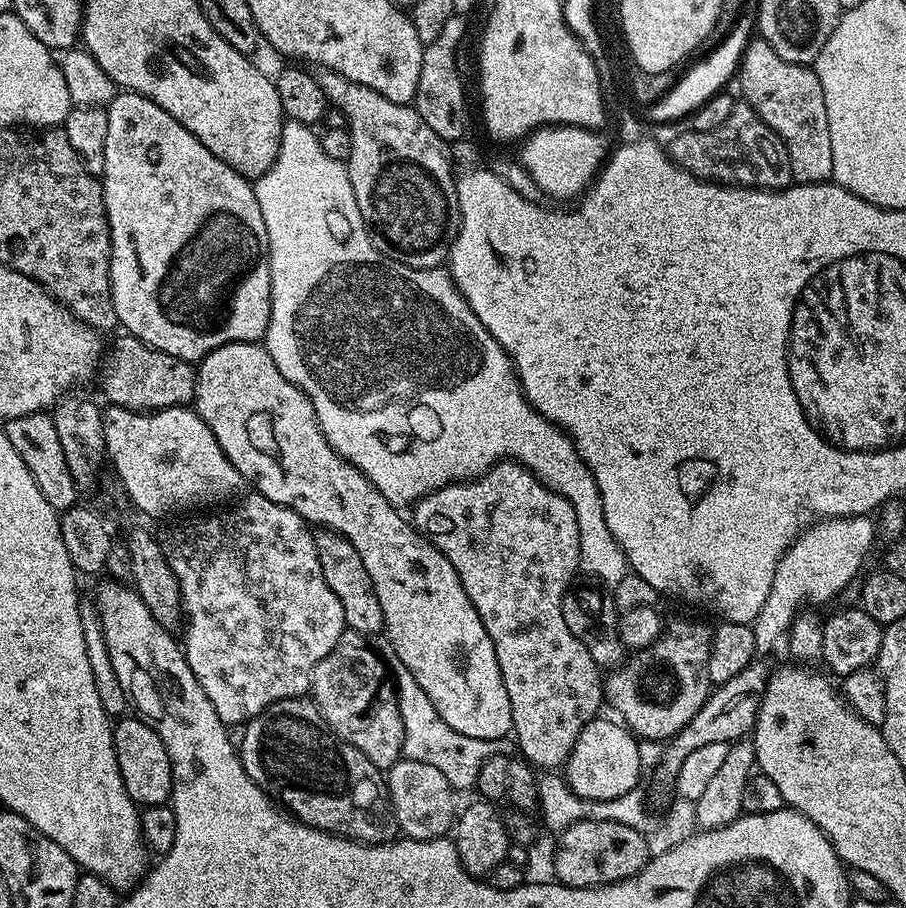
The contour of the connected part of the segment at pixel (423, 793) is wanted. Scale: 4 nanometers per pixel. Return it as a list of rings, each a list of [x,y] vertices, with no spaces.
[[[402,758],[386,770],[386,783],[396,827],[407,839],[439,840],[453,831],[458,815],[458,807],[452,801],[454,790],[435,766]]]

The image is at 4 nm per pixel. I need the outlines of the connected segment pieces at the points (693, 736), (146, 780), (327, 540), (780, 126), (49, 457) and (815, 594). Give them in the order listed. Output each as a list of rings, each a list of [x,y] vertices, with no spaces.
[[[756,660],[748,664],[746,670],[730,678],[729,682],[719,685],[709,695],[702,710],[691,719],[691,722],[667,741],[666,747],[661,751],[660,762],[654,769],[654,775],[668,786],[675,785],[678,770],[682,770],[682,762],[686,762],[686,758],[690,758],[690,754],[694,754],[698,746],[710,746],[710,742],[722,742],[729,745],[737,740],[745,739],[756,725],[757,711],[760,708],[769,675],[769,668],[766,668],[762,660]]]
[[[128,714],[115,721],[112,741],[114,754],[118,758],[118,770],[122,774],[126,794],[130,794],[132,801],[137,806],[168,804],[172,798],[172,767],[162,738],[158,738],[158,734],[143,718]]]
[[[320,530],[315,533],[318,562],[322,566],[322,578],[326,578],[326,586],[334,590],[338,602],[342,602],[342,614],[345,625],[353,632],[359,632],[365,638],[371,638],[375,632],[384,632],[382,606],[378,606],[378,594],[374,590],[374,582],[370,582],[370,573],[362,566],[362,558],[358,550],[345,536],[337,536],[331,530]]]
[[[752,38],[748,40],[740,58],[738,80],[743,103],[750,105],[778,134],[778,138],[786,146],[786,154],[790,158],[792,179],[798,184],[823,184],[832,180],[834,170],[834,149],[830,147],[830,122],[826,118],[826,98],[822,94],[822,82],[818,82],[815,71],[809,65],[786,62],[786,58],[778,58],[778,54],[764,40]]]
[[[47,411],[26,414],[22,418],[3,421],[6,438],[10,438],[10,446],[18,450],[18,458],[26,462],[26,470],[38,482],[38,490],[42,490],[42,498],[50,502],[57,514],[78,504],[78,489],[70,474],[70,466],[66,464],[66,454],[62,450],[62,442],[58,439],[58,430],[54,430],[54,422]]]
[[[868,516],[820,518],[793,540],[778,562],[770,594],[766,594],[766,602],[762,602],[762,610],[758,610],[758,618],[752,624],[757,653],[770,651],[787,637],[797,612],[807,605],[804,604],[807,600],[824,604],[837,598],[853,583],[856,575],[861,575],[860,567],[872,548],[874,524],[870,521]]]

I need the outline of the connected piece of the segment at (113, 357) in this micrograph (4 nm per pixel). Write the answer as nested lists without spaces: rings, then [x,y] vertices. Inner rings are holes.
[[[120,334],[120,337],[110,344],[102,364],[107,403],[145,414],[162,408],[191,405],[196,399],[197,375],[197,369],[189,361],[152,348],[138,337],[127,334]]]

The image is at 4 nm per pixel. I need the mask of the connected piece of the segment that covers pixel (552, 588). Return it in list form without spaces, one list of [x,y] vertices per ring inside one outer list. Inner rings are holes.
[[[501,460],[499,464],[488,469],[483,476],[467,482],[448,484],[444,488],[434,490],[429,496],[423,496],[417,500],[411,509],[410,523],[417,532],[421,532],[433,544],[441,549],[446,558],[450,558],[450,566],[458,574],[462,582],[462,590],[466,590],[466,598],[474,602],[474,610],[478,610],[478,618],[482,626],[486,626],[486,634],[490,634],[490,642],[494,642],[494,654],[498,658],[498,670],[502,670],[502,682],[506,682],[506,694],[510,694],[510,710],[512,711],[511,731],[519,755],[529,764],[540,770],[556,770],[556,767],[567,765],[568,755],[572,753],[572,747],[580,732],[590,721],[597,719],[600,704],[605,703],[604,681],[602,668],[597,665],[590,656],[590,651],[570,632],[563,618],[562,606],[565,596],[569,595],[572,579],[580,568],[580,535],[578,534],[578,518],[574,514],[574,506],[562,498],[554,490],[550,490],[540,482],[529,468],[517,464],[515,460]]]

